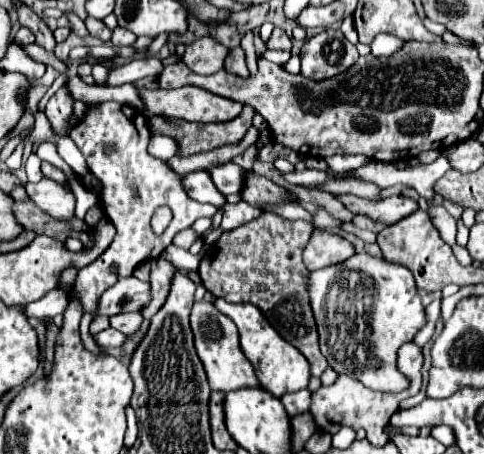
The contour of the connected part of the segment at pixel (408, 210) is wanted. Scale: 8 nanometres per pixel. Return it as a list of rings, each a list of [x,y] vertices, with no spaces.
[[[397,184],[391,187],[396,187],[396,193],[388,195],[388,197],[381,197],[380,201],[368,201],[368,199],[360,199],[356,195],[340,195],[340,201],[354,213],[362,213],[362,215],[372,217],[374,221],[392,225],[392,223],[400,221],[402,217],[412,215],[418,209],[418,201],[400,195],[404,190],[403,185]]]

